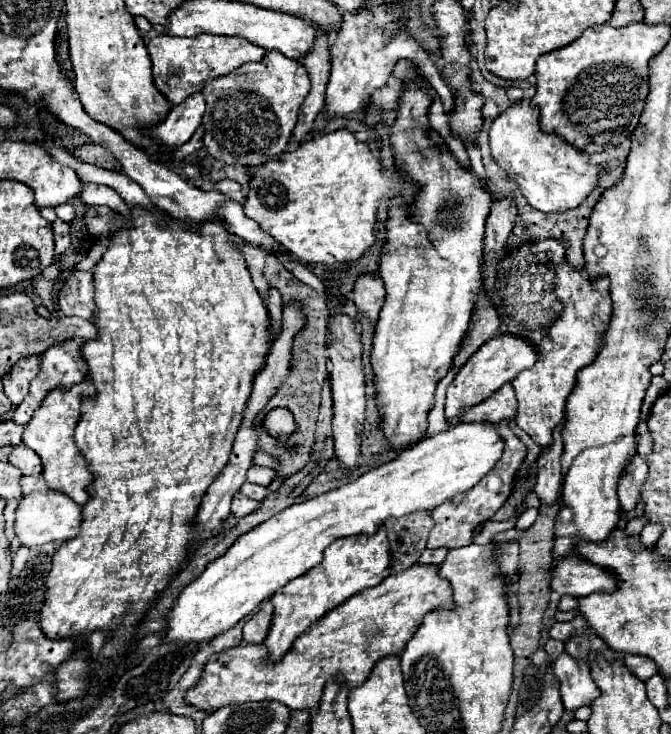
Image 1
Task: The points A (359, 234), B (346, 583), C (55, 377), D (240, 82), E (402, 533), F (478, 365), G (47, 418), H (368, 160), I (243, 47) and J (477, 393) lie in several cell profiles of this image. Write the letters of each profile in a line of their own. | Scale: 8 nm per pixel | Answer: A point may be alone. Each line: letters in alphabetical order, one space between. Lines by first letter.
A H
B
C
D
E
F J
G
I

